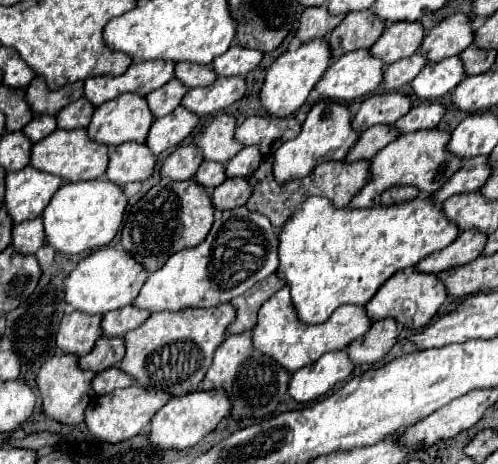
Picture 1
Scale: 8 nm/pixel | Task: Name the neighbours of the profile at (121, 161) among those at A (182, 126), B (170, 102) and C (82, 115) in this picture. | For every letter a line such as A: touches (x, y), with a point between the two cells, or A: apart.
A: touches (149, 149)
B: apart
C: apart

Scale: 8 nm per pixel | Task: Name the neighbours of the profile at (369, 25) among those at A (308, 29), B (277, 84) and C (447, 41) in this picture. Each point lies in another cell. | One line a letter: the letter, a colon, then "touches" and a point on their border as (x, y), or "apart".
A: touches (335, 27)
B: touches (329, 48)
C: apart

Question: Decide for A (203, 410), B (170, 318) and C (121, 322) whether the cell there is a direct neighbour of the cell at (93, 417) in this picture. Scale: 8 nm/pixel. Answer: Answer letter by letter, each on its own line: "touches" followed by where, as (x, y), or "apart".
A: touches (155, 412)
B: touches (153, 388)
C: apart

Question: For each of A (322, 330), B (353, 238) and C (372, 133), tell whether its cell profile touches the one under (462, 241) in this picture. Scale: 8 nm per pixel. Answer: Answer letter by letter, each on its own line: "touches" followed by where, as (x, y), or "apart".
A: apart
B: touches (437, 250)
C: apart

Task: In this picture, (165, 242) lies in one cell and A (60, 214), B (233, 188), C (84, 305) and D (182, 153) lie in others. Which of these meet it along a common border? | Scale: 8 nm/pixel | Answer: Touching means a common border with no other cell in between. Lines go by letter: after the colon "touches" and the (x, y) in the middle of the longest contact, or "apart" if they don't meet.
A: touches (122, 221)
B: touches (211, 201)
C: touches (134, 258)
D: touches (177, 181)

